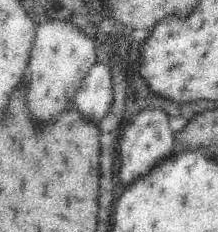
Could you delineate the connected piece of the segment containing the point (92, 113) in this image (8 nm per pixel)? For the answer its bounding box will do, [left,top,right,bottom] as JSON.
[76,63,115,125]

